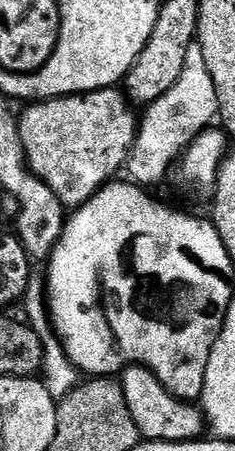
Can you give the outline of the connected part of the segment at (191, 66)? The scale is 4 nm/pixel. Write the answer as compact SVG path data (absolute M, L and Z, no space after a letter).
M194 42L187 49L187 62L183 64L183 73L159 101L144 108L137 124L137 136L129 151L127 160L128 182L136 183L142 189L154 189L165 178L170 178L175 164L185 151L199 137L199 133L210 130L219 115L219 97L215 94L215 81L211 81L211 72L207 70L203 58L203 49Z

